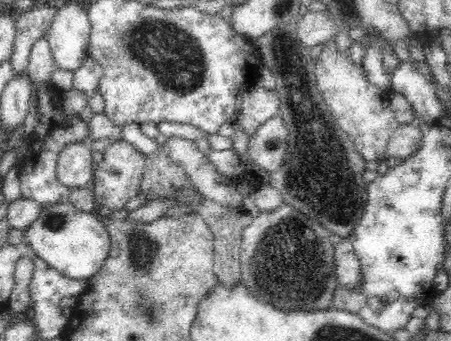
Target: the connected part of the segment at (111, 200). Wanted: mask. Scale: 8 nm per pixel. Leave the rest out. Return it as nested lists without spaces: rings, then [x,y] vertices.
[[[121,138],[113,141],[104,150],[103,159],[95,163],[92,183],[97,207],[106,206],[109,209],[121,210],[131,198],[139,192],[139,186],[144,176],[144,164],[147,156],[135,149],[133,144]]]

